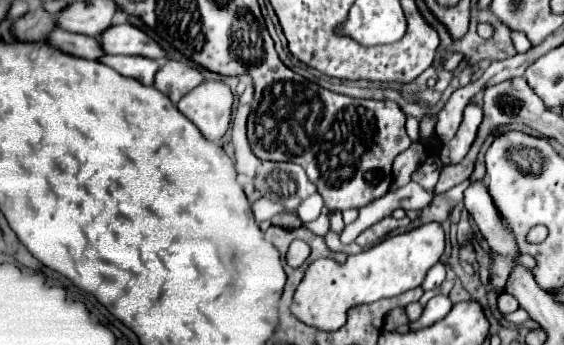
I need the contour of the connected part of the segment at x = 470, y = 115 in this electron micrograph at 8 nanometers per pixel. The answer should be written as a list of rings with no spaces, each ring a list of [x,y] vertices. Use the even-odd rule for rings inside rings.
[[[468,106],[464,110],[464,120],[456,132],[456,136],[442,144],[440,150],[440,160],[442,164],[458,164],[462,162],[462,158],[468,154],[474,138],[476,138],[476,130],[482,122],[482,110],[478,106]]]

